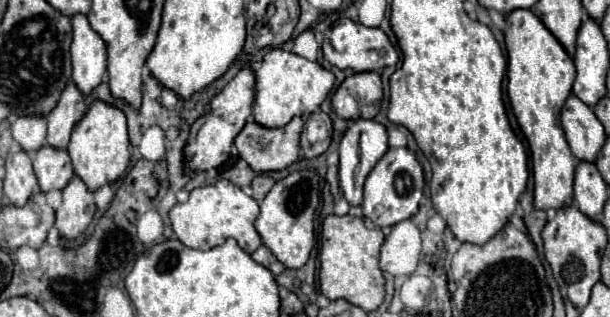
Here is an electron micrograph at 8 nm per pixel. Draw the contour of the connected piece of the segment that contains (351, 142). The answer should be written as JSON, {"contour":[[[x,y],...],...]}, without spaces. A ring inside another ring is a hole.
{"contour":[[[356,119],[344,133],[340,141],[340,189],[344,193],[344,199],[358,207],[362,203],[362,173],[360,173],[360,157],[358,157],[358,139],[362,129],[376,129],[382,127],[376,121]]]}

